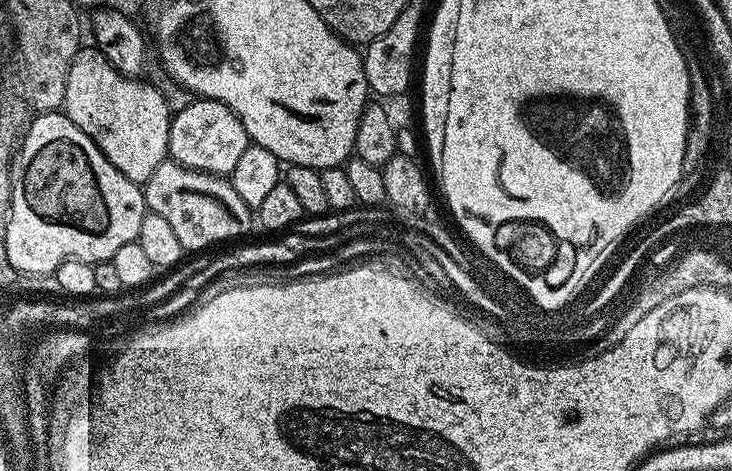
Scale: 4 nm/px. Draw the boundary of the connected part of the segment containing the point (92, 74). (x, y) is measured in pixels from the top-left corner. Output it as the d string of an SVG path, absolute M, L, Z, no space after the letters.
M84 46L76 53L70 74L66 74L66 98L62 109L119 172L141 186L164 160L169 159L168 143L174 115L173 109L168 109L167 98L154 85L144 82L122 75L95 47Z

